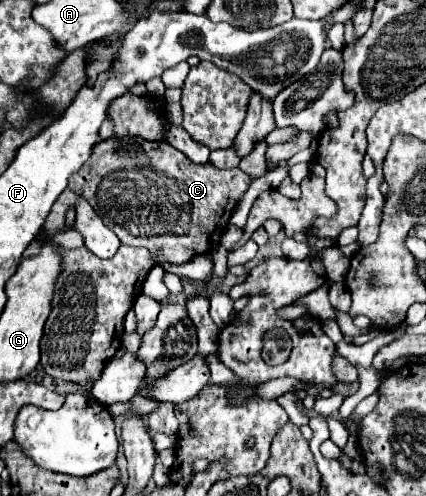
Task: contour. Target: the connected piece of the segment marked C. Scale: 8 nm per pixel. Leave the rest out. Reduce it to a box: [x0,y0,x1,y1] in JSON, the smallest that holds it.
[68,139,252,263]

